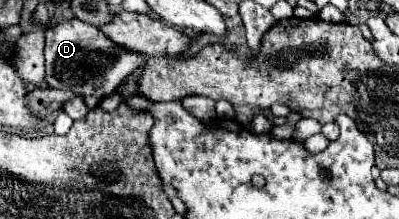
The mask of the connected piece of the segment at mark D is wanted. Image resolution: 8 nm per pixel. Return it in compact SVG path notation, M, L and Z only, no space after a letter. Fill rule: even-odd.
M76 18L58 22L46 28L46 84L56 90L70 90L90 106L90 110L104 98L110 96L120 82L132 74L144 60L144 56L128 52L108 40L98 28L84 24Z

